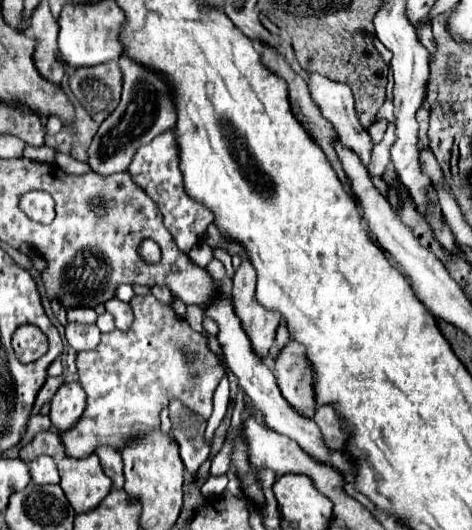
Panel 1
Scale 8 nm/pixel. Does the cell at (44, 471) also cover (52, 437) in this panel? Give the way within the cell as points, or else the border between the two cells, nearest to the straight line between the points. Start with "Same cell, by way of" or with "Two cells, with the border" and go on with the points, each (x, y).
Two cells, with the border (28, 465), (33, 460), (35, 460), (35, 458), (39, 458), (39, 456), (44, 455), (51, 456), (51, 458), (57, 460)

